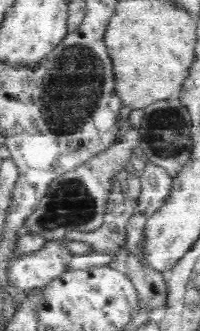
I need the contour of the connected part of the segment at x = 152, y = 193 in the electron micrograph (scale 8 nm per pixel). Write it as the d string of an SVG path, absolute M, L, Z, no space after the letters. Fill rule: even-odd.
M146 164L141 171L141 195L136 215L150 220L165 204L171 193L172 179L158 165Z

